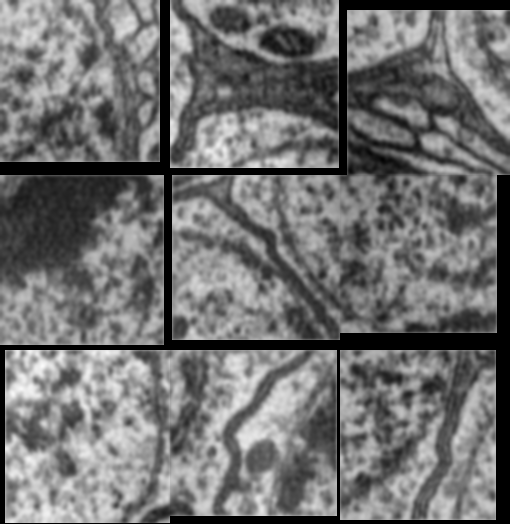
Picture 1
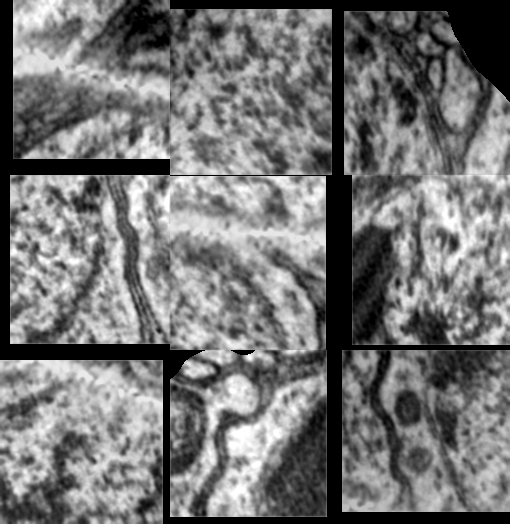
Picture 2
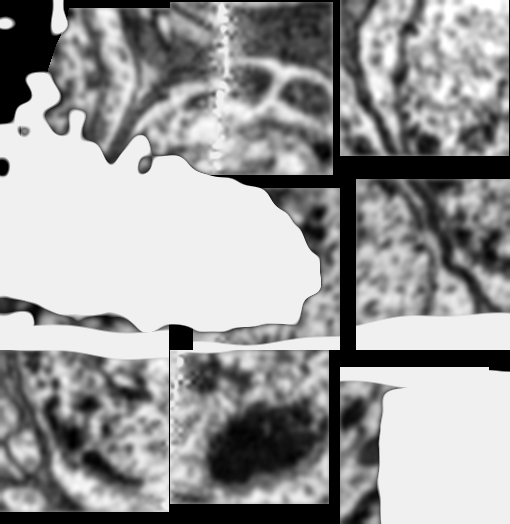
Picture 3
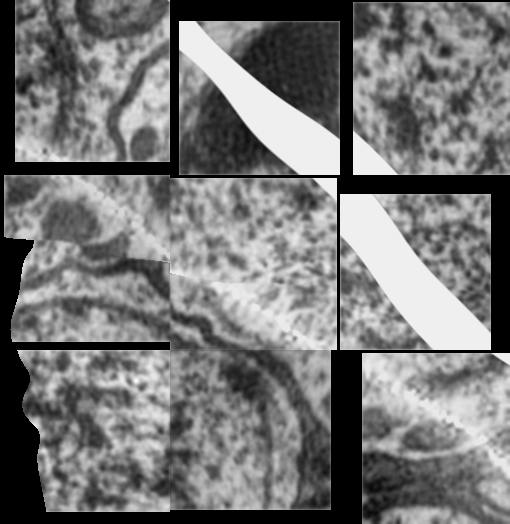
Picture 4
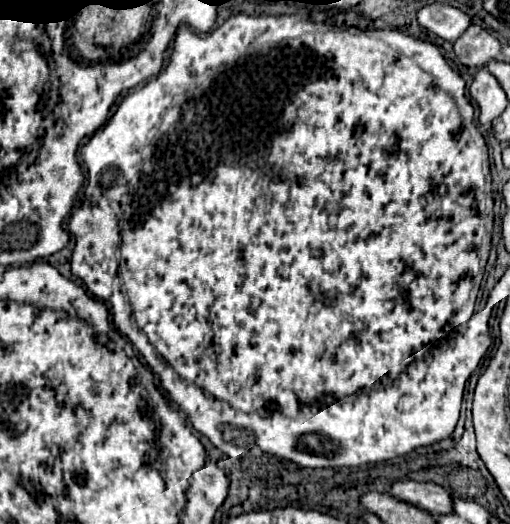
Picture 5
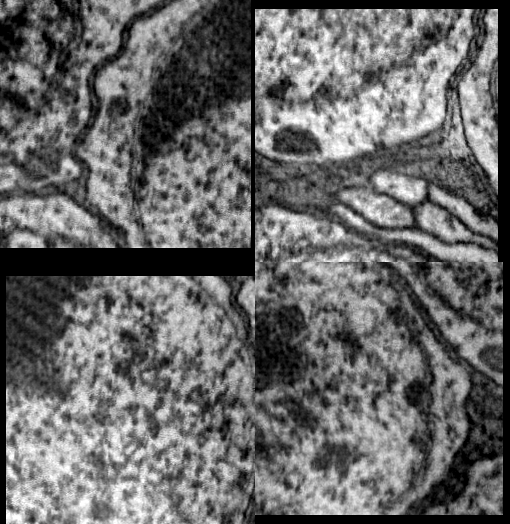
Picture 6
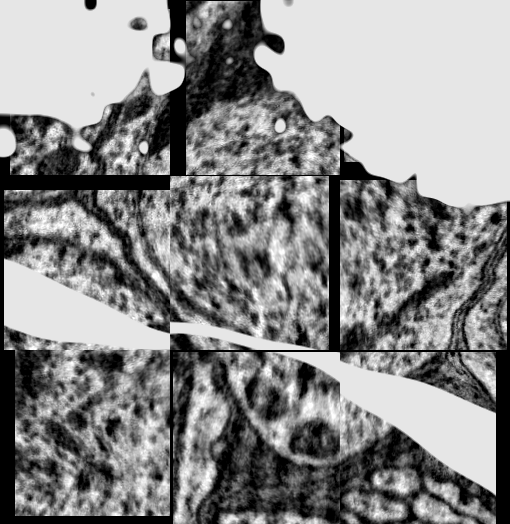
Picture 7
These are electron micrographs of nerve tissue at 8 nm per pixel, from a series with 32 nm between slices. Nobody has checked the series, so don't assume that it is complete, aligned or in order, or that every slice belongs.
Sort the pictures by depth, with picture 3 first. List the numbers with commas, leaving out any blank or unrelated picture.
3, 2, 4, 1, 5, 7, 6

